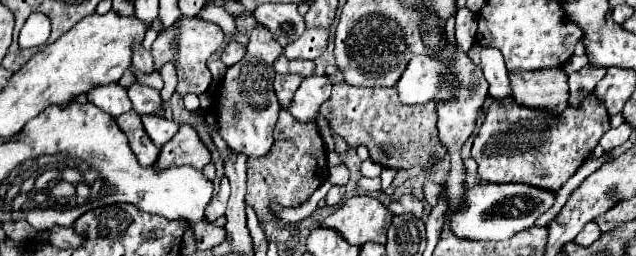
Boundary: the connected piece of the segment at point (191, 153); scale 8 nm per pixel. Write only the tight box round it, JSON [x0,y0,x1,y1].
[157,126,211,170]

